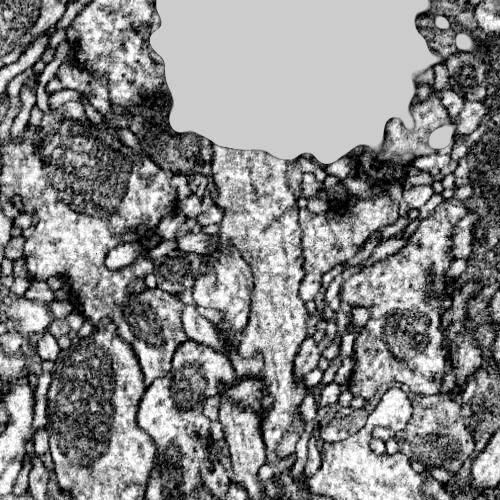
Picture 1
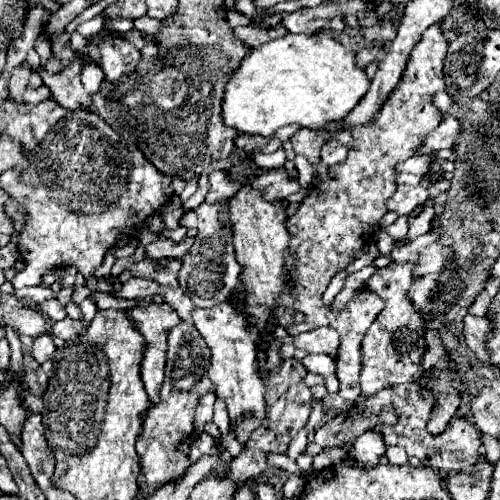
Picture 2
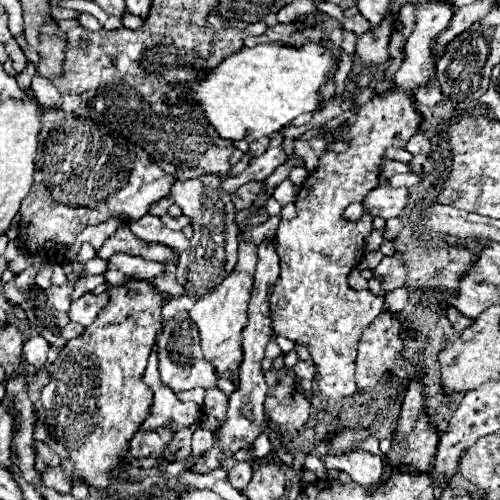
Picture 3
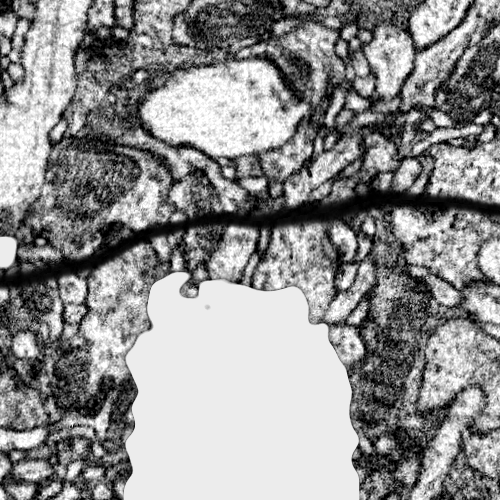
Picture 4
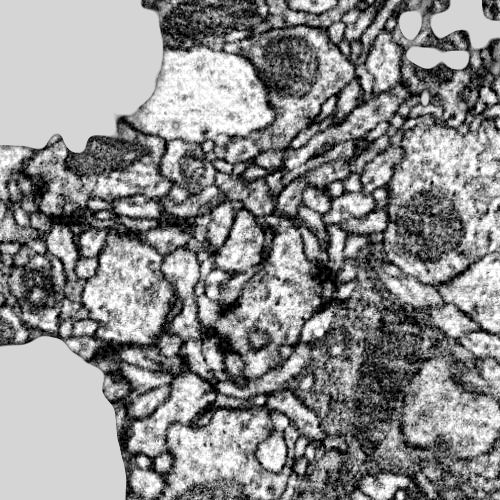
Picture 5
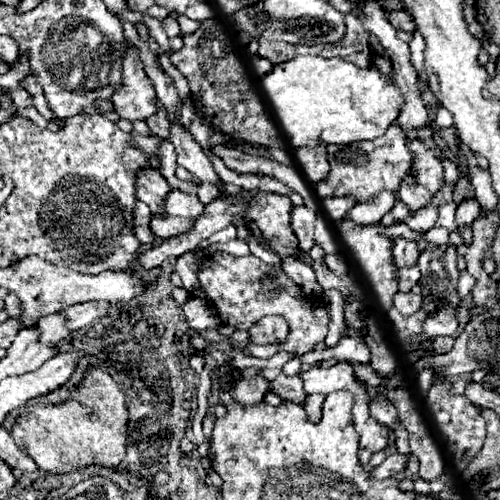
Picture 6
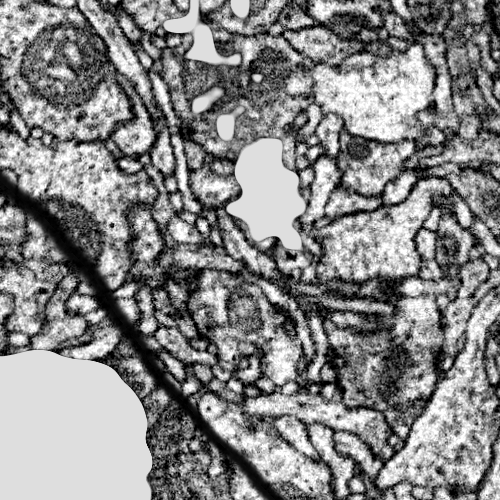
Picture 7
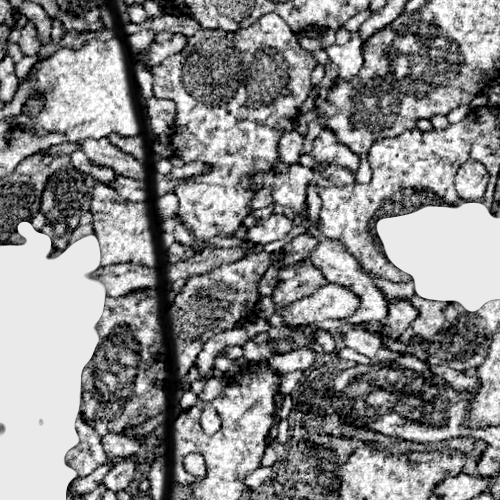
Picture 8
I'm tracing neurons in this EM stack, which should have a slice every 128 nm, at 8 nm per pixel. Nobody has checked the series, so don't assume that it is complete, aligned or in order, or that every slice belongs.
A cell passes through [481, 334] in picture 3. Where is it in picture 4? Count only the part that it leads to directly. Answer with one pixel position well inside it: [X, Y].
[458, 354]

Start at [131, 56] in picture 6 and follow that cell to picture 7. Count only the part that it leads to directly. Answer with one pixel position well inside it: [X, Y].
[138, 140]

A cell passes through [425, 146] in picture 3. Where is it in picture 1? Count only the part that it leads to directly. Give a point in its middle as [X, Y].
[467, 122]

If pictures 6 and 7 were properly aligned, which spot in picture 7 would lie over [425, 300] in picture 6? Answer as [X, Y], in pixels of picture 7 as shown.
[442, 291]

